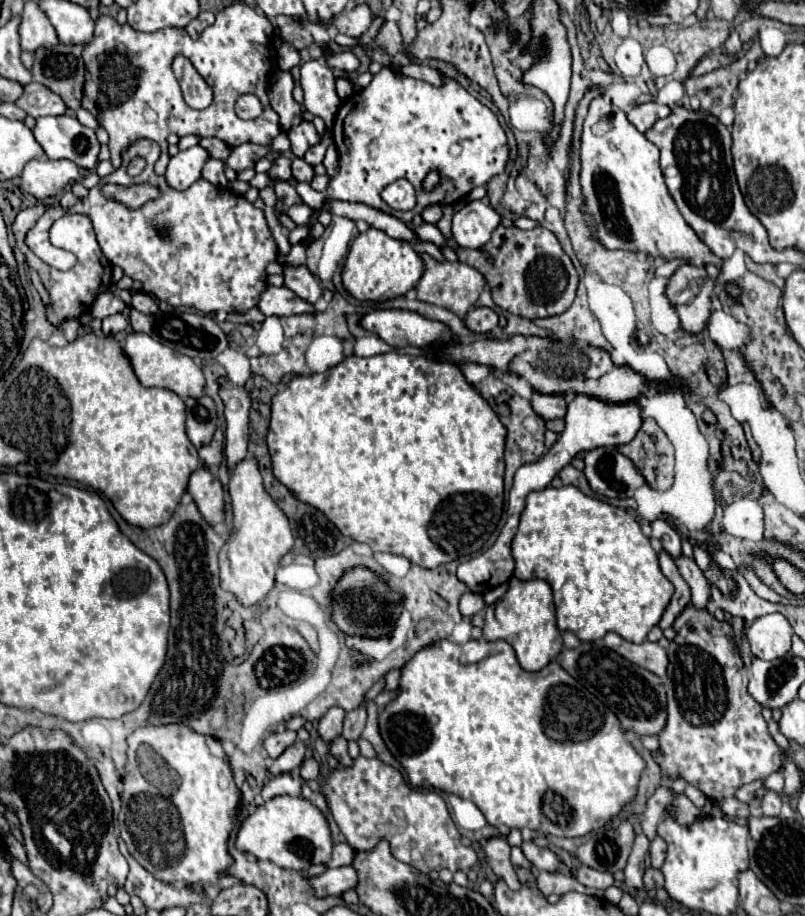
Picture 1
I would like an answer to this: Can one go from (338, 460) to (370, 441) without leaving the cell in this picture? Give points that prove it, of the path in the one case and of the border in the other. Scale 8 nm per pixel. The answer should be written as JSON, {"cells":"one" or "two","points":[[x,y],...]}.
{"cells":"one","points":[[353,456]]}

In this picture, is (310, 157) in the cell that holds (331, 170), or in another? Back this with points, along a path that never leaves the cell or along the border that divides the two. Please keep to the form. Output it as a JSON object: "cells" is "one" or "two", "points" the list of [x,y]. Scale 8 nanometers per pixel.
{"cells":"two","points":[[323,163],[328,147],[331,144],[333,144]]}

